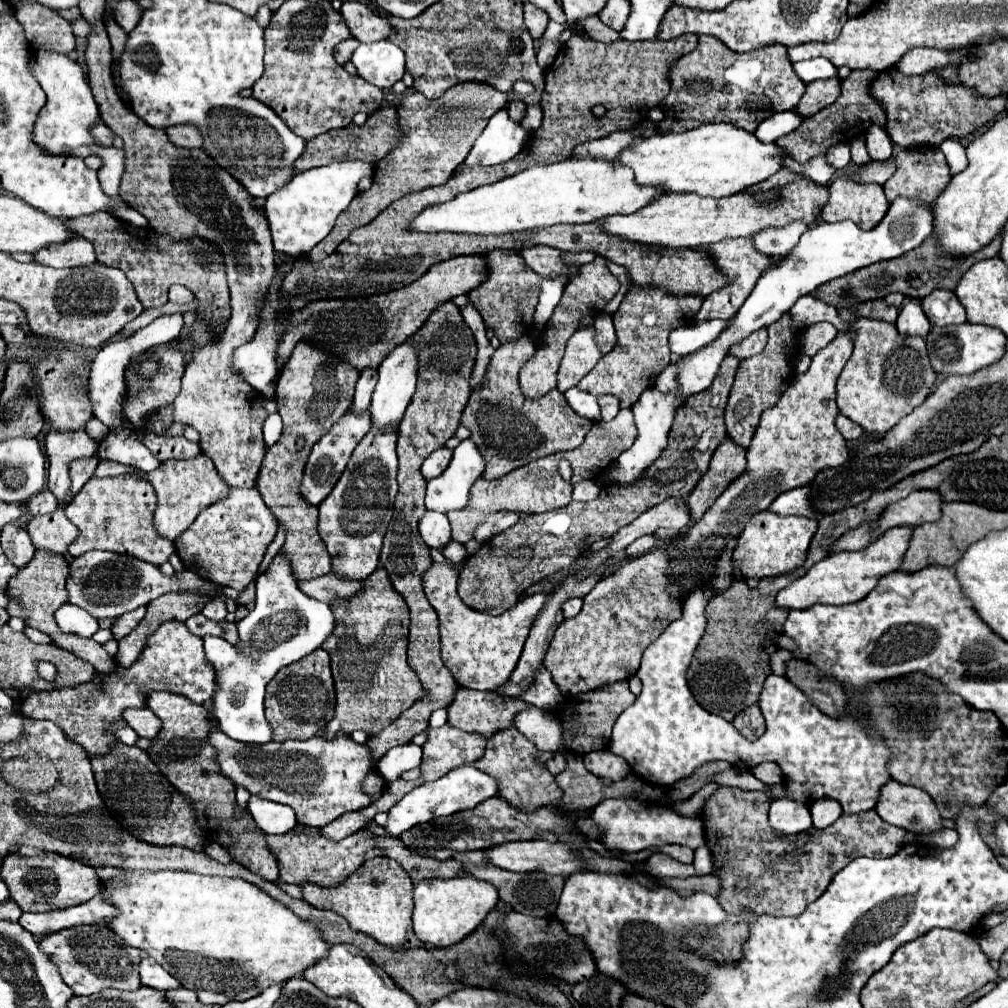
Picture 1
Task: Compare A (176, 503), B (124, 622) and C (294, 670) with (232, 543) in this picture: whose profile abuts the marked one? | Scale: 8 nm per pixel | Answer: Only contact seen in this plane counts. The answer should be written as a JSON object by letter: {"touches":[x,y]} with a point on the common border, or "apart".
{"A":{"touches":[201,511]},"B":"apart","C":"apart"}

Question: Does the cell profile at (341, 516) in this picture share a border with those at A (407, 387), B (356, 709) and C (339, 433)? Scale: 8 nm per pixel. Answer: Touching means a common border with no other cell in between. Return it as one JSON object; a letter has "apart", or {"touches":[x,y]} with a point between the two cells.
{"A":{"touches":[384,429]},"B":{"touches":[371,573]},"C":{"touches":[346,466]}}

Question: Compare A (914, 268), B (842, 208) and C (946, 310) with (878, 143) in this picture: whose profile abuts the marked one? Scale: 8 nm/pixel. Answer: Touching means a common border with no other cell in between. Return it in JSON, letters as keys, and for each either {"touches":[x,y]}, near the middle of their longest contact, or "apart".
{"A":"apart","B":"apart","C":"apart"}

